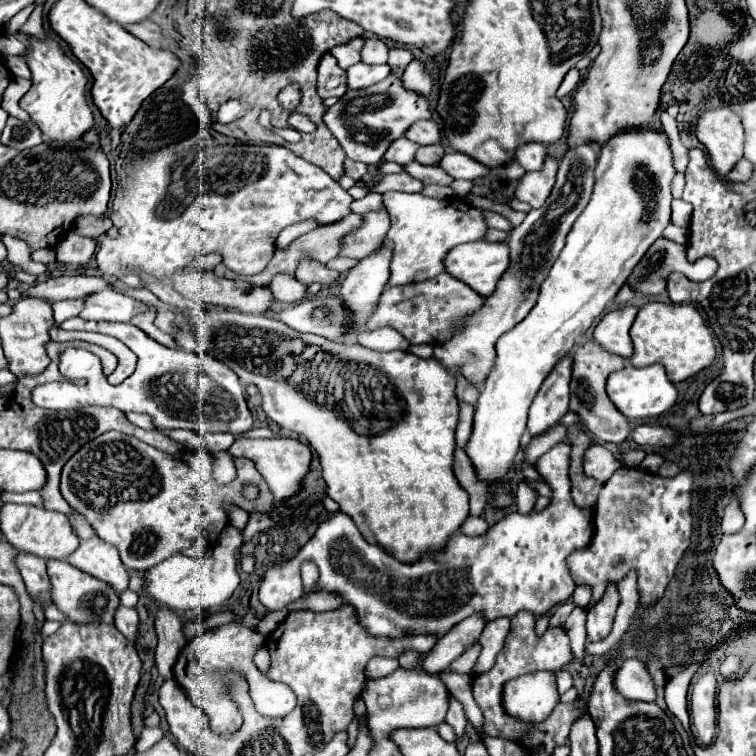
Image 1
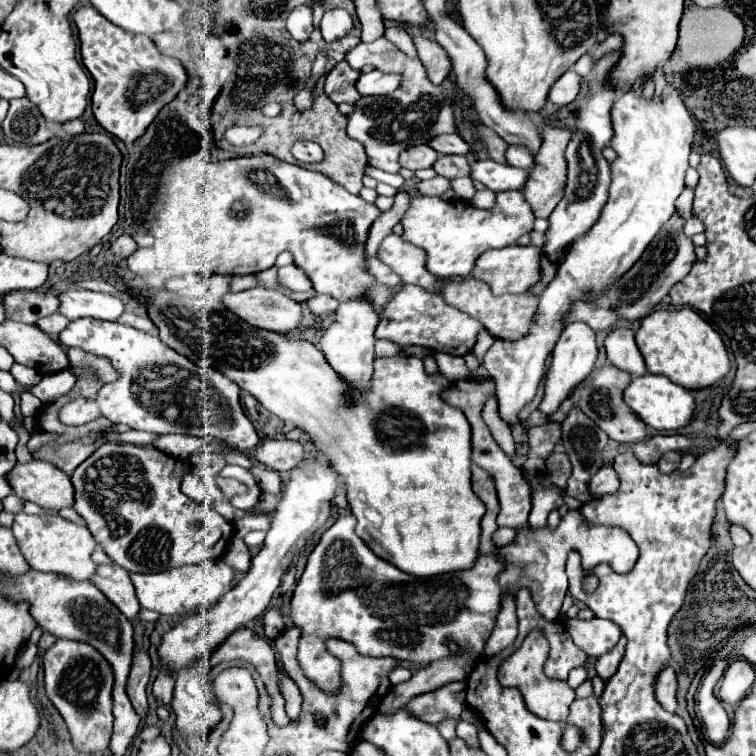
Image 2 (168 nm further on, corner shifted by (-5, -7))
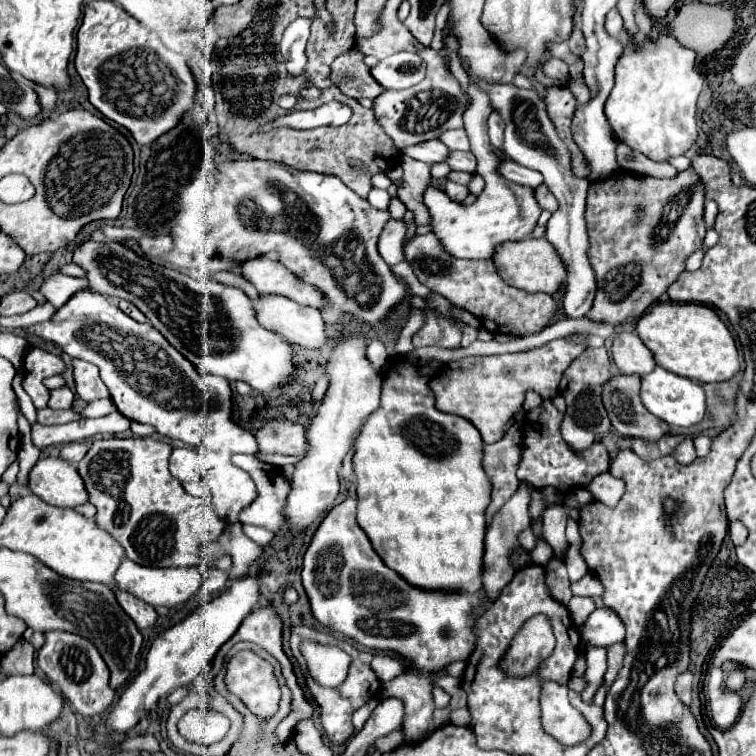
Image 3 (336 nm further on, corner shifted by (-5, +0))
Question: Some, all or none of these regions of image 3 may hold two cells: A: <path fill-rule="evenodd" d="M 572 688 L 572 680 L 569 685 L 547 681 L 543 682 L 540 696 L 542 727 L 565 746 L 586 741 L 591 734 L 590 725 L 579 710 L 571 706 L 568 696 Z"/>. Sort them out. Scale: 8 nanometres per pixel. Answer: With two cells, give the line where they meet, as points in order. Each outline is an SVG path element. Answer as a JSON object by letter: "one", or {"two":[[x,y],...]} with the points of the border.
{"A":"one"}

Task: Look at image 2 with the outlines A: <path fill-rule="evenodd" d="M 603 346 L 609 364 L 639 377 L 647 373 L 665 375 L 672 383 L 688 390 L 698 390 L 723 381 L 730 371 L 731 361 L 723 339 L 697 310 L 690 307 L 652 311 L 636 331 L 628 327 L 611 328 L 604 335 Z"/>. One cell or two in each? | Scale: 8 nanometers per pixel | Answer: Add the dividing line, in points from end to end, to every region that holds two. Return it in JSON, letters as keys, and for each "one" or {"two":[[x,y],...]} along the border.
{"A":{"two":[[635,333],[634,340],[647,371]]}}

